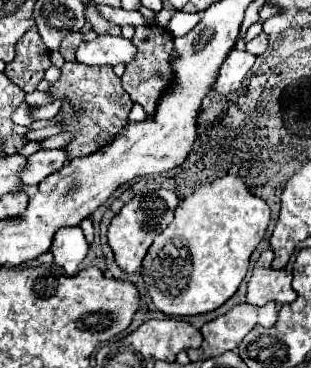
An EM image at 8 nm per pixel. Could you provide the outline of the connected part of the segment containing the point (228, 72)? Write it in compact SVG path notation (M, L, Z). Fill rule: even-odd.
M235 47L233 53L229 53L225 63L221 65L219 77L215 81L215 91L221 95L237 91L253 63L255 63L255 55L243 51L241 47Z

